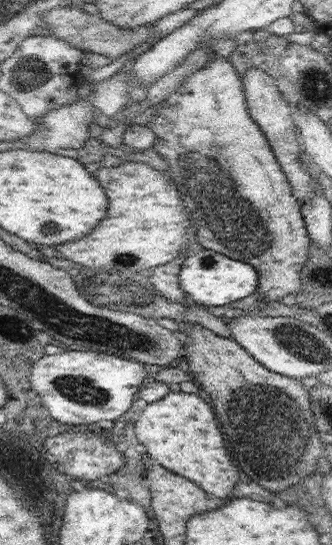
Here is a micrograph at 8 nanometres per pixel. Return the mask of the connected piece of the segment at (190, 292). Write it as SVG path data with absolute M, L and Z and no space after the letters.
M199 247L190 252L180 268L182 291L191 300L204 306L226 305L254 294L258 287L258 278L258 271L250 263L242 263L220 255L217 251Z

